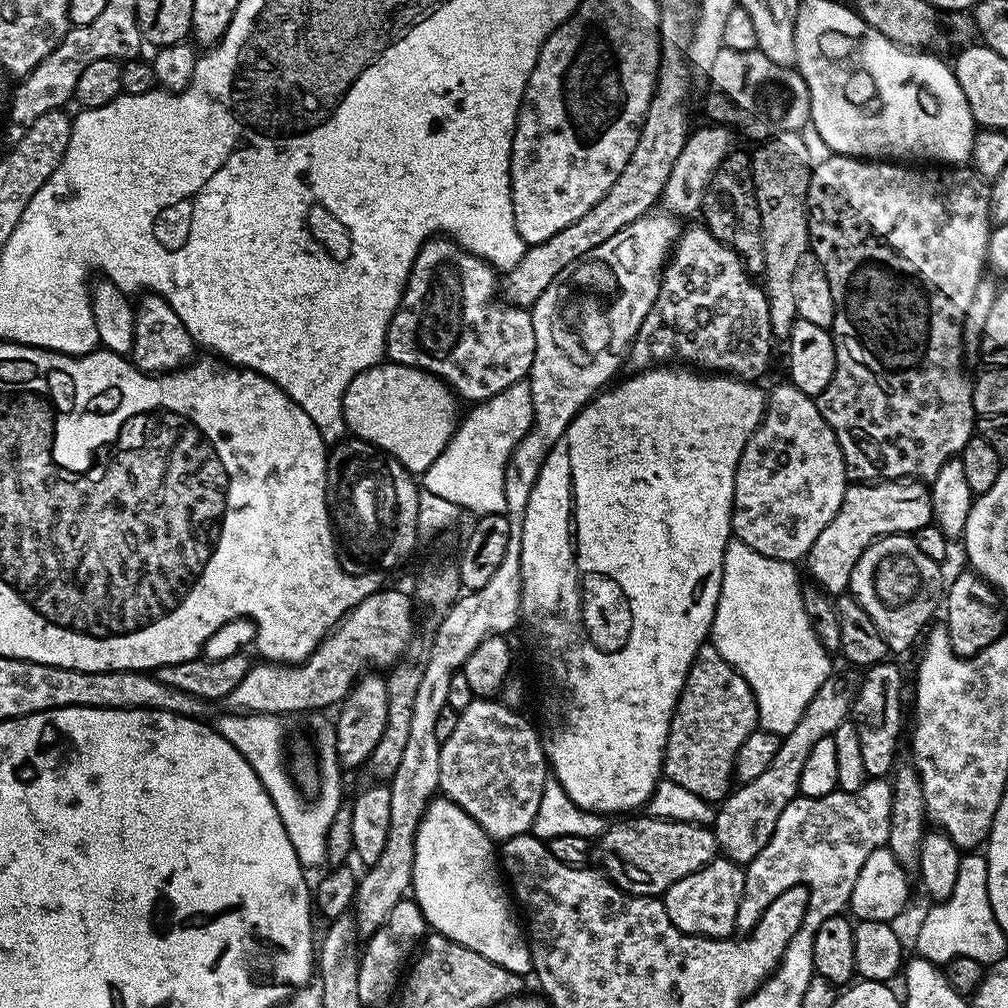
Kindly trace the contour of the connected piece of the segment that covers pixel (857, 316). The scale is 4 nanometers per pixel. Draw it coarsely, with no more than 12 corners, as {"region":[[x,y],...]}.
{"region":[[825,155],[819,396],[861,481],[971,440],[989,181]]}

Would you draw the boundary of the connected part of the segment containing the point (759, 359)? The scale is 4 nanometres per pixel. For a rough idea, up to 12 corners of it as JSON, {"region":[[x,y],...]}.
{"region":[[681,231],[626,364],[756,382],[768,297],[739,255]]}

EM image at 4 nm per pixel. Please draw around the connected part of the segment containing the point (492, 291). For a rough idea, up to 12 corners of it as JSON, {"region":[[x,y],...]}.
{"region":[[420,248],[388,324],[391,363],[461,401],[521,383],[531,313],[491,265]]}

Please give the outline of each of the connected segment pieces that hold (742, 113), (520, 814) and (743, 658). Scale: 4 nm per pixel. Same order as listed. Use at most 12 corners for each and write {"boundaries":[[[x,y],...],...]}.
{"boundaries":[[[721,48],[709,121],[755,142],[800,132],[808,87],[759,48]],[[473,698],[441,743],[439,791],[493,841],[531,829],[541,733]],[[733,539],[710,642],[785,737],[833,657],[795,563]]]}

